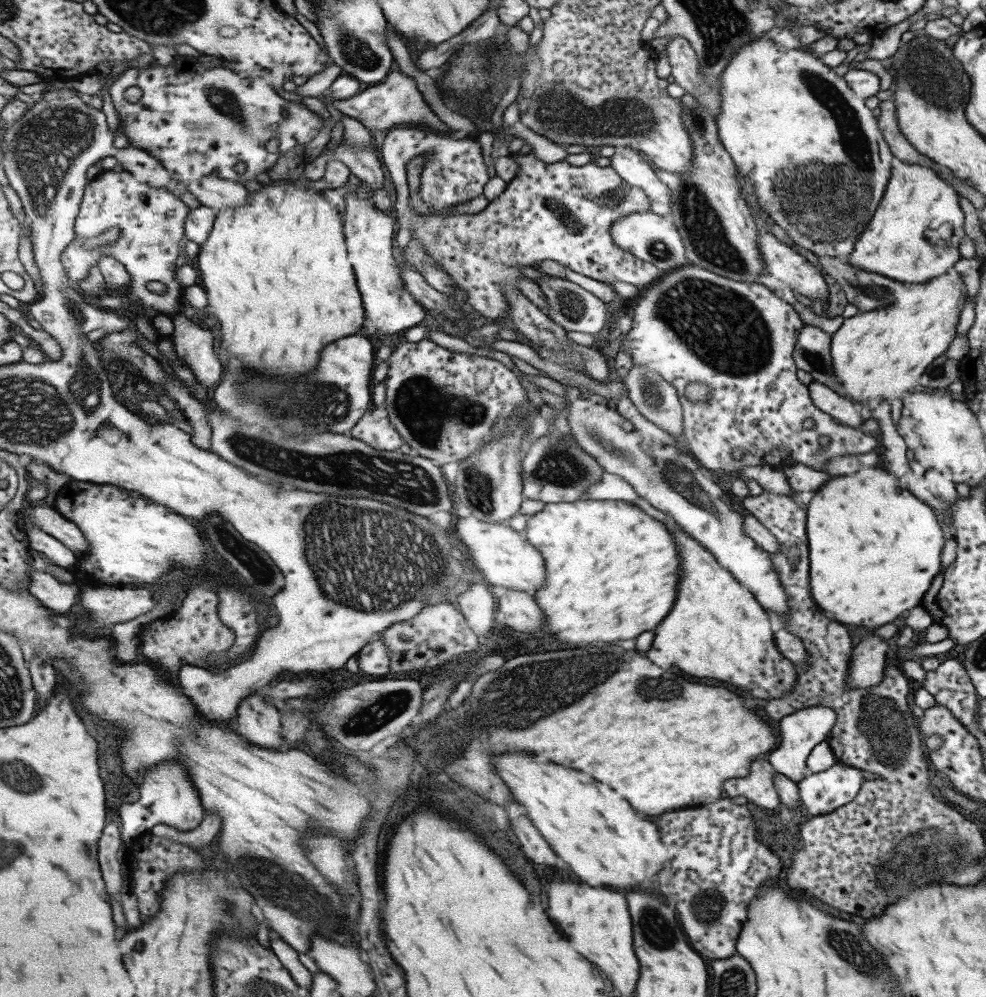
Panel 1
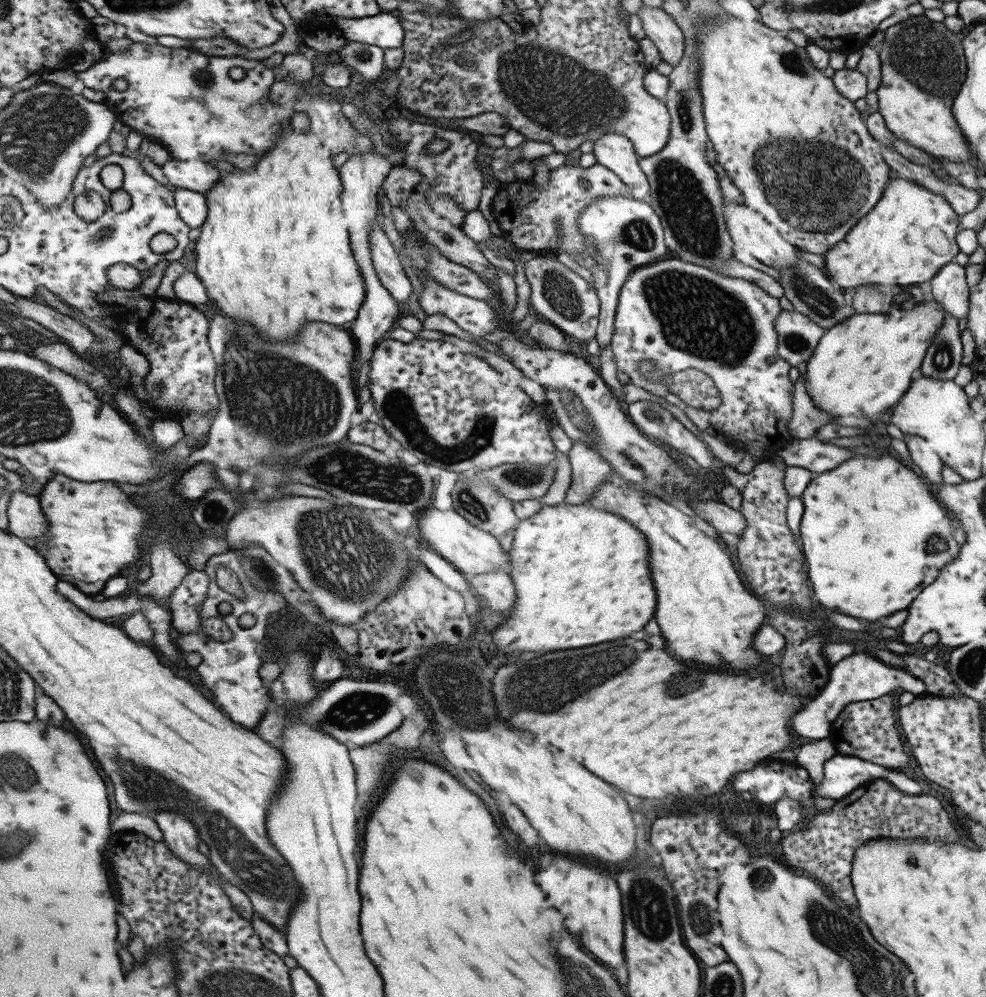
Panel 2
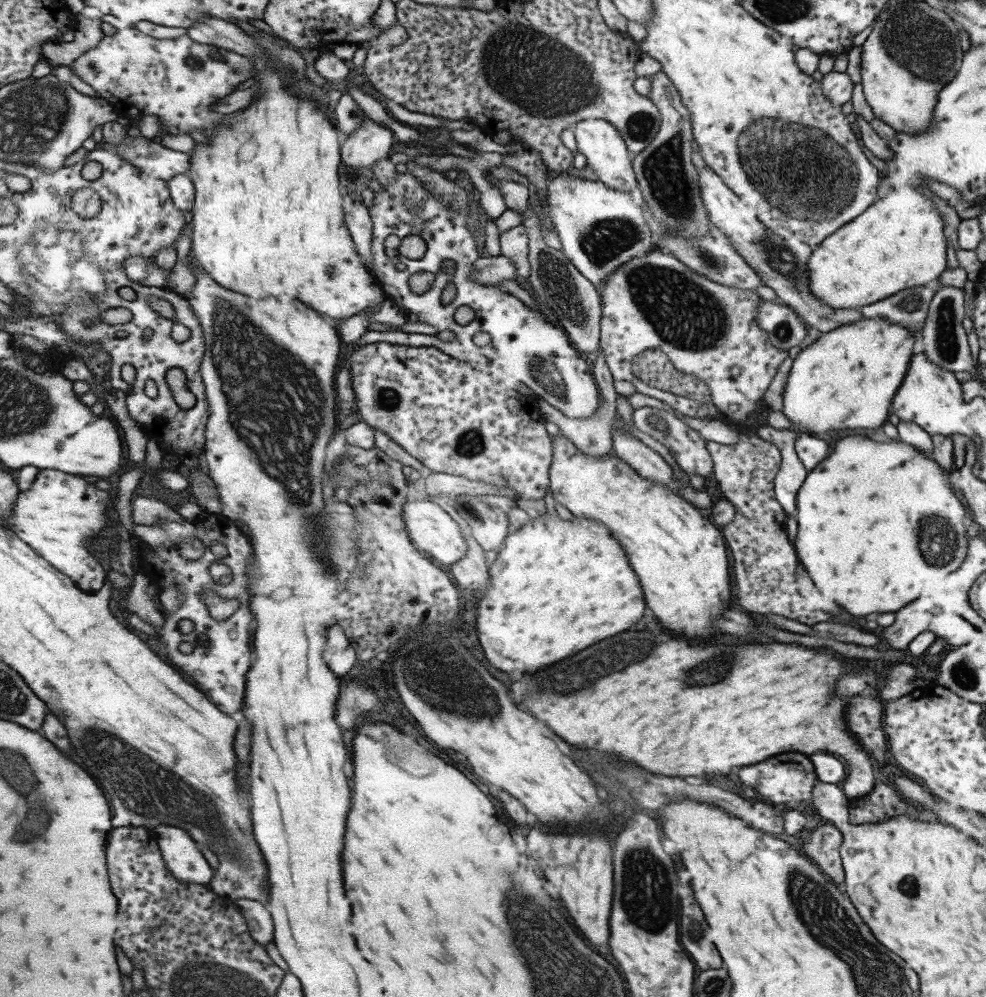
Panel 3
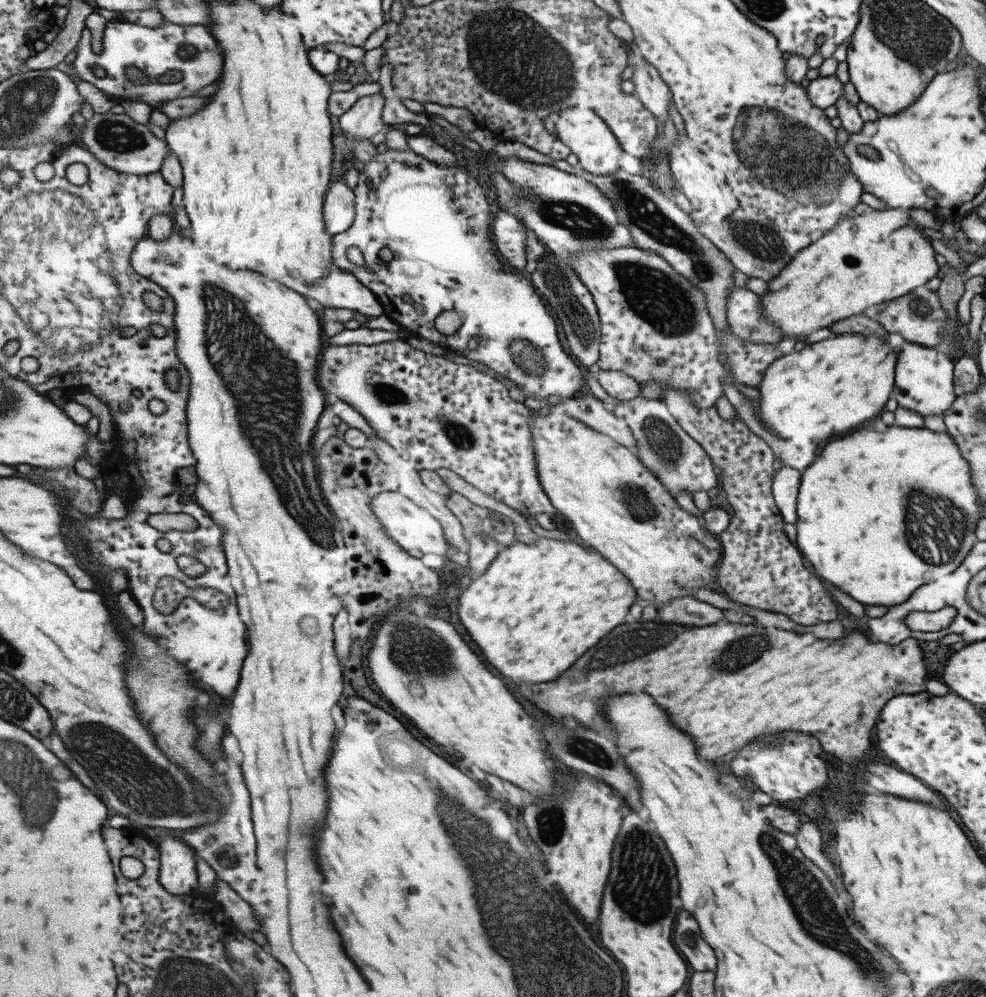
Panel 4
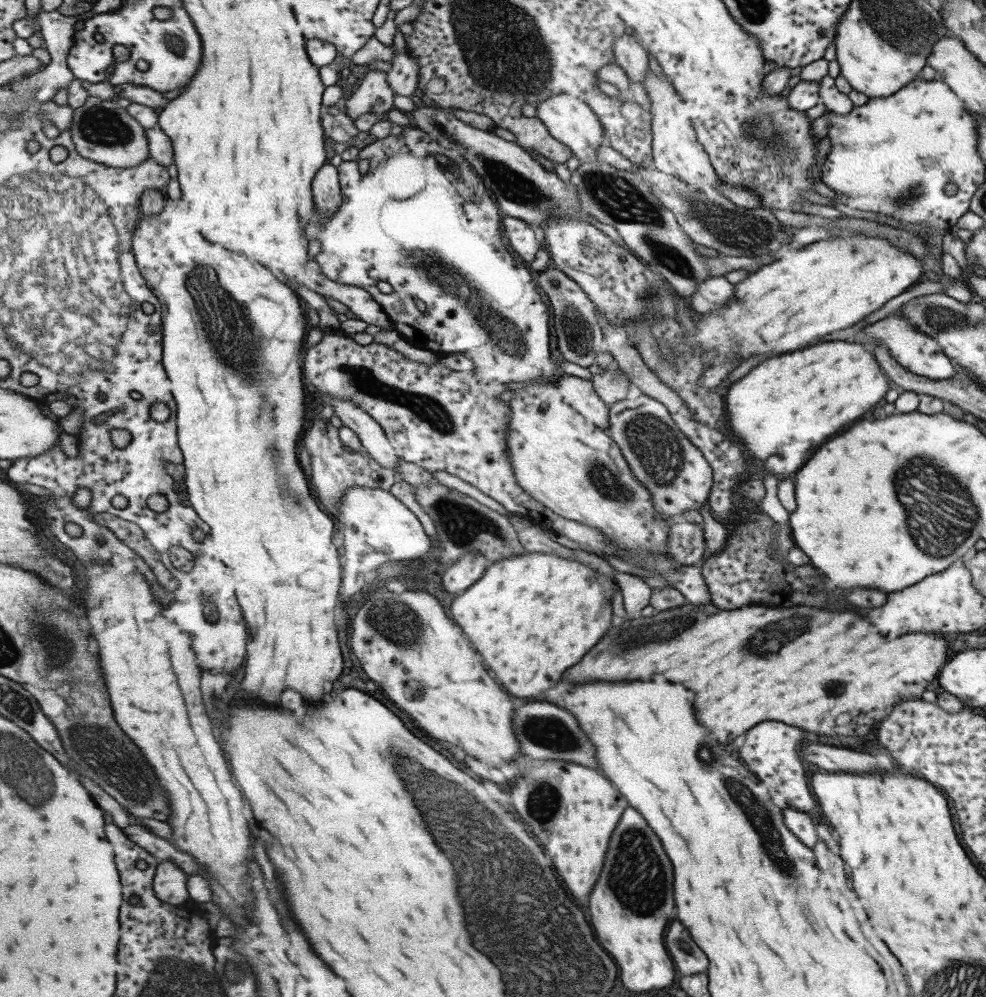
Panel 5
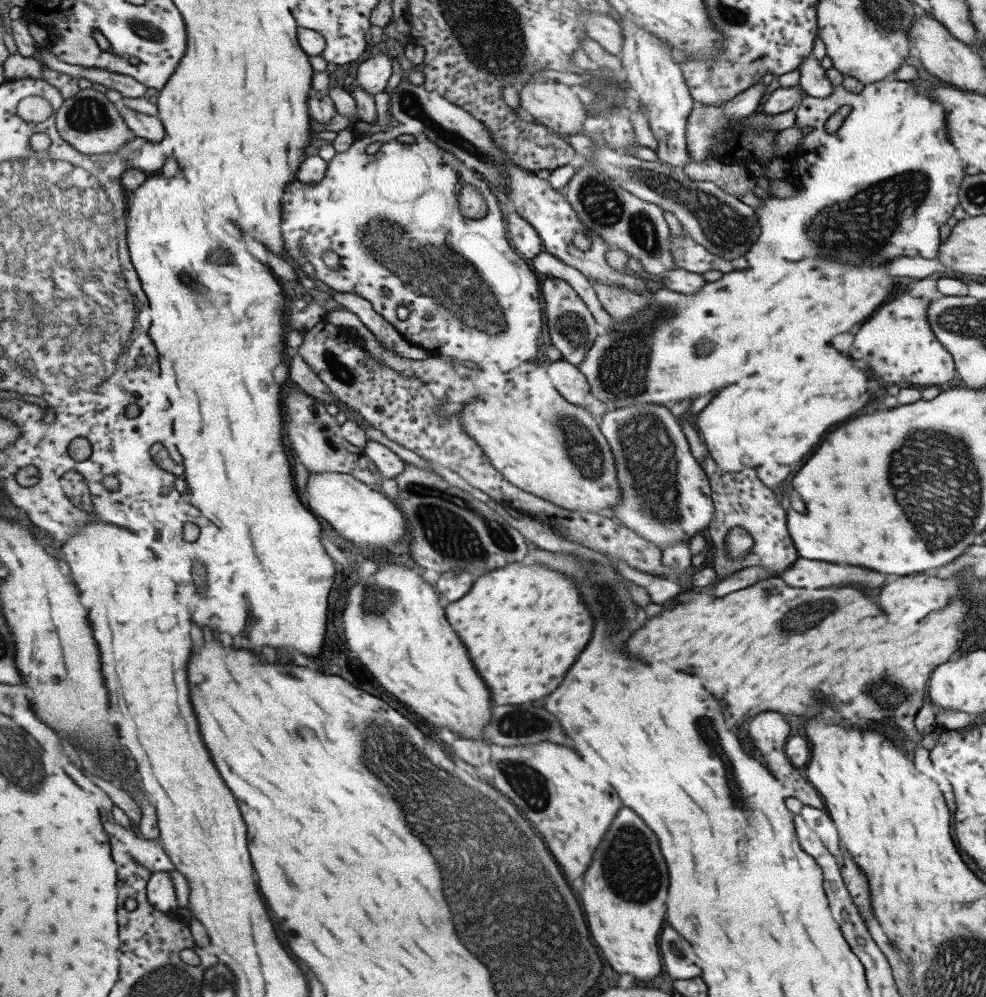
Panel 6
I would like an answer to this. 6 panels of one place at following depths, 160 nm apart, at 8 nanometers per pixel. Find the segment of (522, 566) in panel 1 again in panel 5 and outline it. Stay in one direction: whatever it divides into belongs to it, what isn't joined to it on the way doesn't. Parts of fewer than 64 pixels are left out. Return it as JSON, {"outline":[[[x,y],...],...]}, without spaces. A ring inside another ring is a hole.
{"outline":[[[364,486],[348,488],[334,516],[337,517],[338,527],[343,530],[344,552],[347,557],[343,585],[345,596],[362,592],[368,575],[382,564],[392,560],[417,560],[425,556],[433,546],[433,539],[427,535],[415,512],[411,512],[399,498],[383,489]]]}

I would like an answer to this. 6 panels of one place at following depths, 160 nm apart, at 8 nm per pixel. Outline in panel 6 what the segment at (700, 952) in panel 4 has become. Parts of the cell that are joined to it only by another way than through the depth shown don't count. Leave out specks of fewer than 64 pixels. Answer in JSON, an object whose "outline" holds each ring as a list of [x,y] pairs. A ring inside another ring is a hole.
{"outline":[[[669,926],[659,934],[659,954],[663,970],[671,978],[689,980],[691,976],[695,978],[701,974],[699,966],[695,966],[697,956],[693,956],[689,944],[681,940],[681,936],[677,936],[677,932],[673,932]]]}

